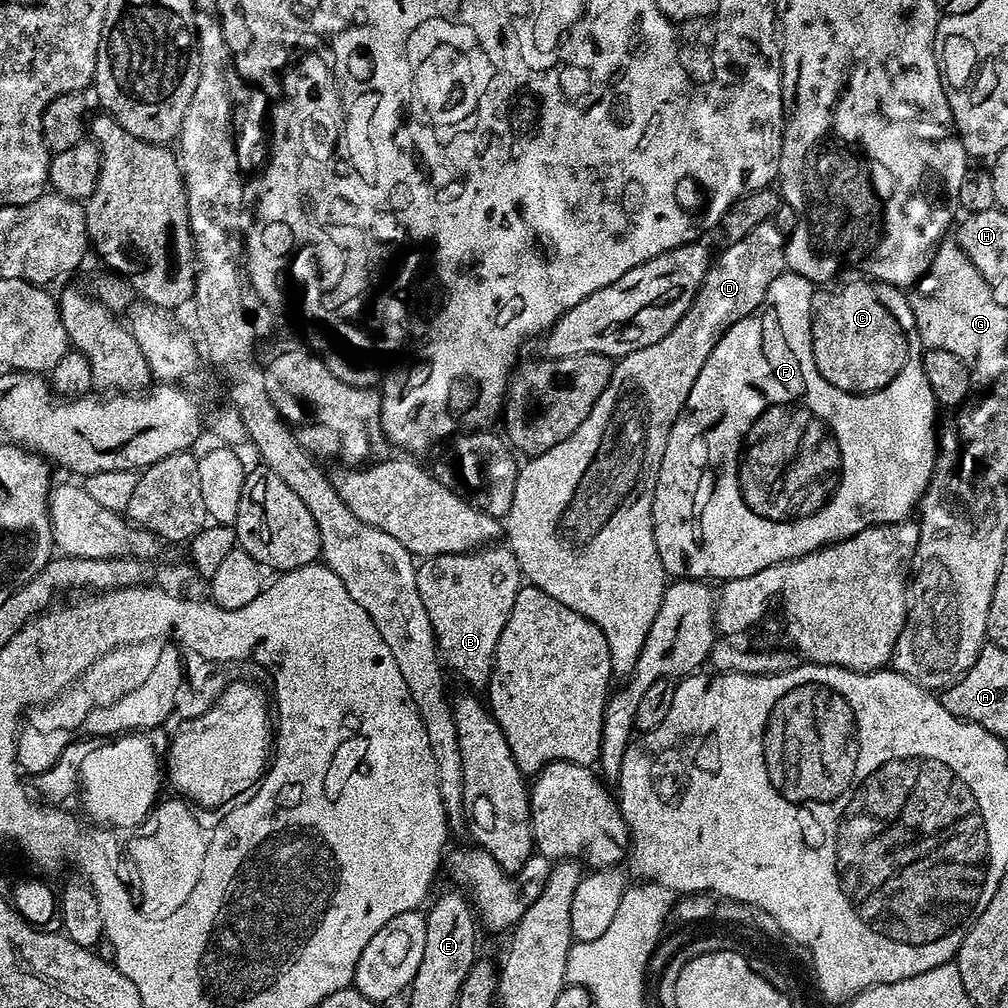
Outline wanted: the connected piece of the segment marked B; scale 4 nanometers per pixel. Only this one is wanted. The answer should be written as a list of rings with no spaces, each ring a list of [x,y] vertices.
[[[485,546],[475,552],[438,554],[419,561],[416,577],[418,595],[422,597],[422,606],[426,606],[426,614],[430,614],[430,626],[436,635],[436,647],[440,650],[443,663],[451,671],[453,668],[470,687],[487,689],[498,638],[502,638],[502,630],[514,610],[514,598],[518,598],[518,590],[522,587],[522,573],[514,554],[506,546]]]

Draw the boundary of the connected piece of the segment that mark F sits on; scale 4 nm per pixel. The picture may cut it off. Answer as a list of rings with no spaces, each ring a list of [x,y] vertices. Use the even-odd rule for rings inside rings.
[[[786,270],[778,278],[774,278],[760,305],[750,314],[746,314],[746,318],[734,322],[734,326],[730,326],[730,330],[722,334],[714,350],[710,350],[710,358],[706,358],[706,366],[702,366],[702,371],[698,373],[698,379],[690,390],[690,398],[686,398],[684,409],[680,411],[670,430],[670,438],[666,438],[666,454],[662,454],[662,466],[658,470],[654,486],[654,542],[658,558],[662,558],[662,566],[669,577],[701,582],[746,578],[758,574],[758,570],[766,570],[766,566],[796,560],[800,556],[818,551],[819,548],[825,548],[827,544],[836,544],[862,530],[872,528],[875,524],[893,524],[899,520],[907,520],[917,511],[938,459],[938,405],[934,390],[930,390],[930,382],[926,382],[926,370],[922,370],[922,345],[916,329],[911,299],[906,295],[905,289],[896,288],[892,284],[876,282],[872,284],[872,288],[882,305],[886,306],[886,310],[897,319],[908,343],[908,357],[902,370],[898,371],[892,382],[877,392],[864,395],[843,392],[837,386],[832,386],[818,372],[812,349],[811,302],[814,285],[797,272]]]

